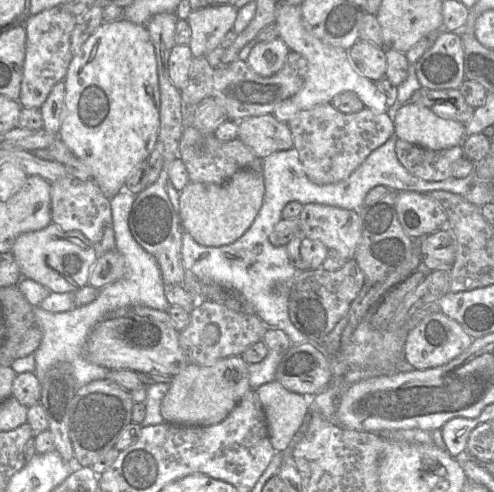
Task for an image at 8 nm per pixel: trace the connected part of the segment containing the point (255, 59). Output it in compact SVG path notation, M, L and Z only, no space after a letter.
M280 38L258 42L250 50L247 63L258 75L272 76L283 67L289 52L289 47Z

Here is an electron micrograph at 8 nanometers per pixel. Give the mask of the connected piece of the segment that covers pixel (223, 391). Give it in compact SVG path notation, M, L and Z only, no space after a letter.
M230 356L210 366L189 363L173 376L162 399L160 412L165 423L210 426L222 422L250 390L248 364L241 356Z

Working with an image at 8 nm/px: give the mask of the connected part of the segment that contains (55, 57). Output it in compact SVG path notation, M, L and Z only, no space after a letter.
M57 6L30 17L24 23L26 54L18 100L22 107L40 109L54 85L64 80L74 56L71 50L71 34L78 19L79 17L75 17Z

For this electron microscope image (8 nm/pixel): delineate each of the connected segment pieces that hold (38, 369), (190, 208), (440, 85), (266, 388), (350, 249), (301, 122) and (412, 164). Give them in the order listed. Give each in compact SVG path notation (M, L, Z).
M122 189L110 200L115 250L127 263L127 276L99 289L97 298L83 306L75 306L74 293L52 292L38 307L33 307L34 326L42 332L41 343L33 353L34 373L40 383L46 371L57 362L67 362L71 365L77 388L94 380L105 379L110 369L89 362L84 355L86 341L93 328L111 312L126 306L140 305L167 312L170 304L165 297L165 284L161 278L159 266L153 255L136 242L129 229L128 219L135 197L136 195Z
M262 163L262 168L245 168L237 171L235 174L231 176L230 179L228 179L222 184L189 182L186 185L186 187L180 192L180 213L179 213L180 224L182 225L182 228L185 231L187 231L197 243L203 246L219 247L219 246L231 244L235 242L237 239L239 239L254 222L263 204L264 194L265 194L265 187L264 187L264 177L263 177L263 163Z
M441 31L436 41L414 64L420 85L428 89L459 89L465 80L464 50L459 32Z
M278 381L263 384L255 390L263 406L271 444L276 452L285 451L301 426L309 418L309 401L306 397L284 388Z
M309 203L303 205L299 220L307 238L336 250L348 260L354 258L361 238L358 211Z
M331 103L298 112L287 122L294 146L308 178L325 185L346 179L378 147L394 135L394 123L387 112L376 114L369 108L342 113Z
M397 139L395 150L398 160L411 174L433 182L453 177L453 164L465 157L462 145L432 150Z

